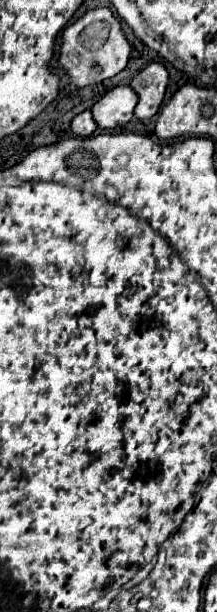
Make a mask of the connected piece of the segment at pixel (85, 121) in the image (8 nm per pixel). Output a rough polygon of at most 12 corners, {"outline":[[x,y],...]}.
{"outline":[[83,110],[71,122],[77,136],[97,130],[91,110]]}

